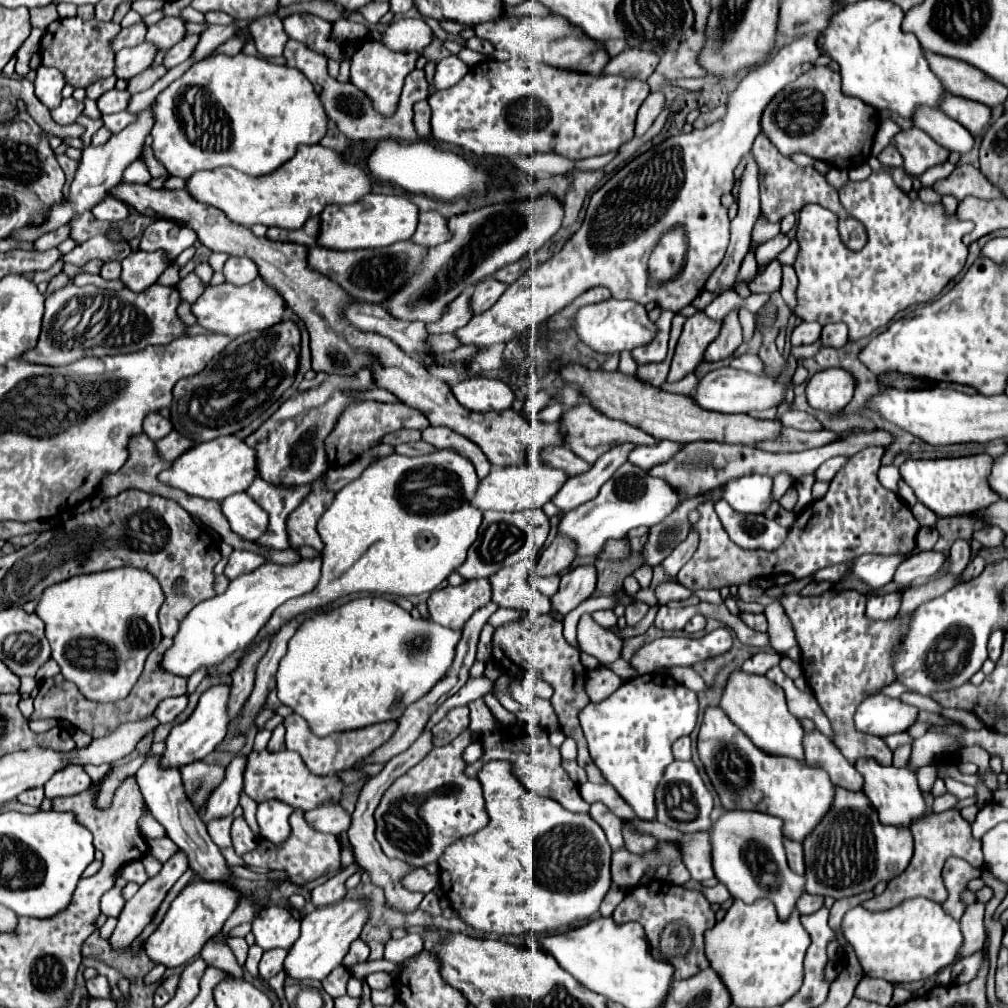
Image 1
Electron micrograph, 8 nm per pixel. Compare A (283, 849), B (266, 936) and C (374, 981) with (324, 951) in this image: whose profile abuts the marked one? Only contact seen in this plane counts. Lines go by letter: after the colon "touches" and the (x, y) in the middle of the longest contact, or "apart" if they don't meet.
A: apart
B: touches (298, 936)
C: apart

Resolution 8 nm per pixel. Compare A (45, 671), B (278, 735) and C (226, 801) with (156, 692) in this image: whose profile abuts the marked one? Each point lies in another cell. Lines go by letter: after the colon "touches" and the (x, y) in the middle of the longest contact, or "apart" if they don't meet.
A: touches (49, 677)
B: apart
C: apart

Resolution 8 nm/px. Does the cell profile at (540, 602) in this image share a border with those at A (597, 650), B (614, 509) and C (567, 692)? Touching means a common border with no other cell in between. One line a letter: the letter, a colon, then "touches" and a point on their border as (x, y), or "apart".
A: apart
B: apart
C: touches (541, 613)

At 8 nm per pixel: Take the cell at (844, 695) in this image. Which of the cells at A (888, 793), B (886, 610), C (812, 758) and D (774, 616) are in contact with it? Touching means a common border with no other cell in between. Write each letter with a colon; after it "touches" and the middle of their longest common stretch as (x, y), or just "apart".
A: touches (872, 759)
B: touches (872, 619)
C: touches (842, 753)
D: touches (788, 620)

